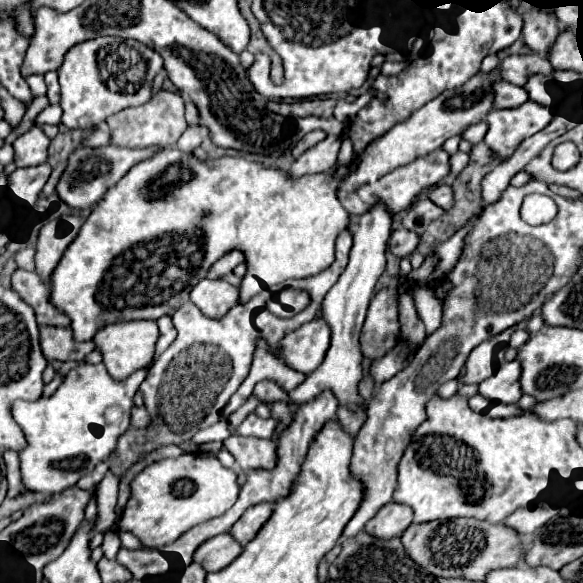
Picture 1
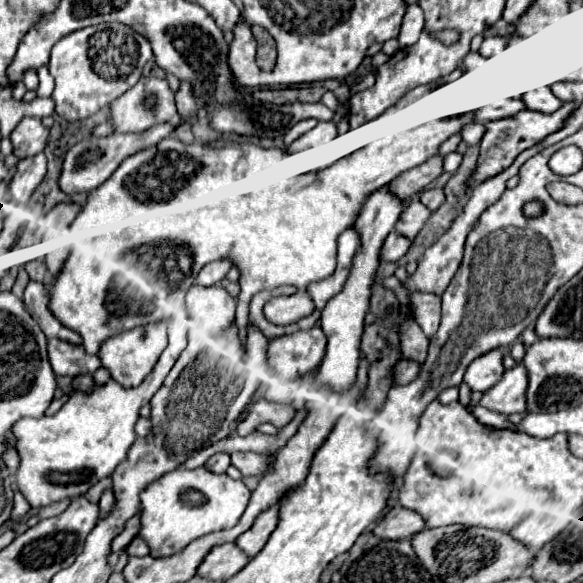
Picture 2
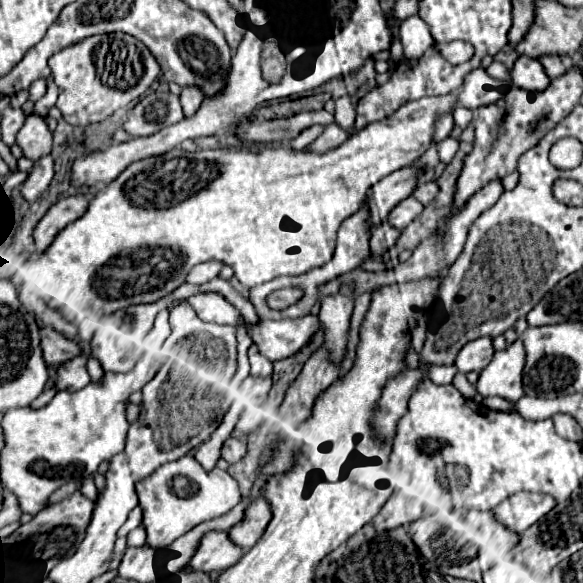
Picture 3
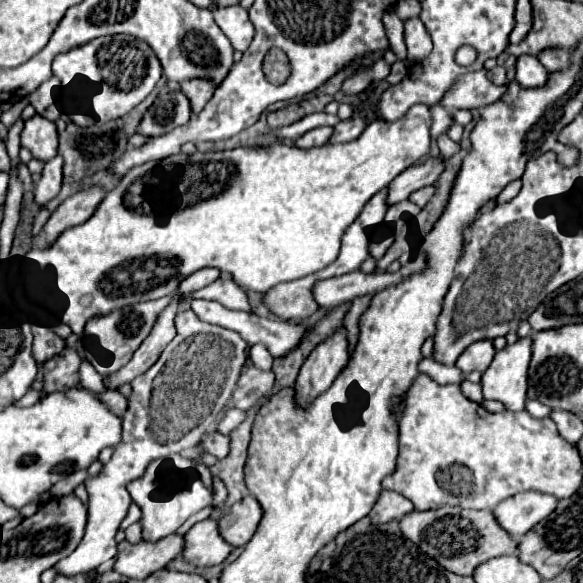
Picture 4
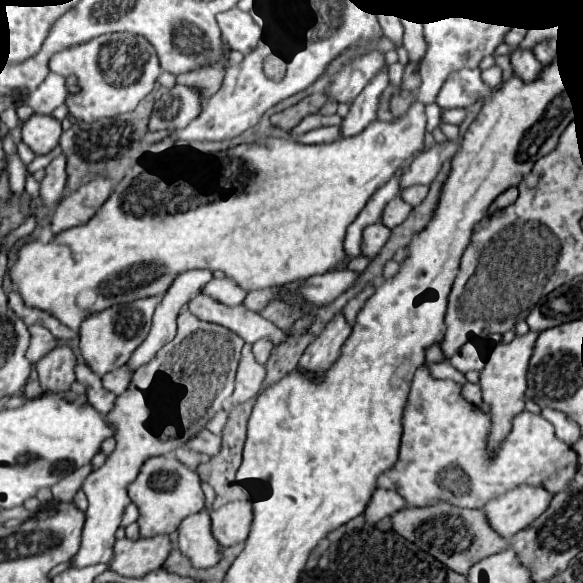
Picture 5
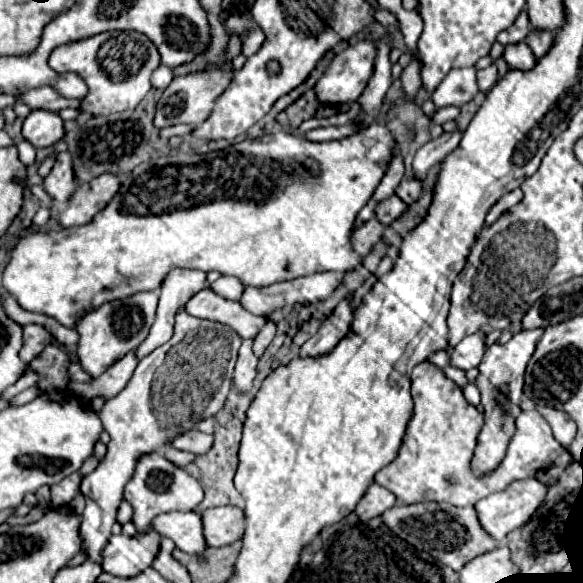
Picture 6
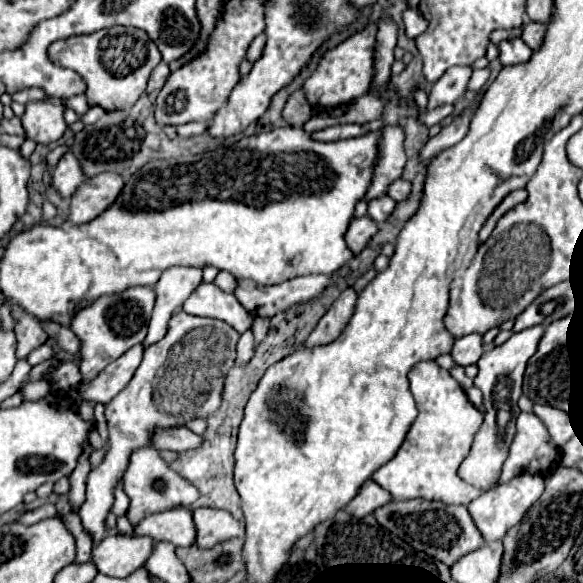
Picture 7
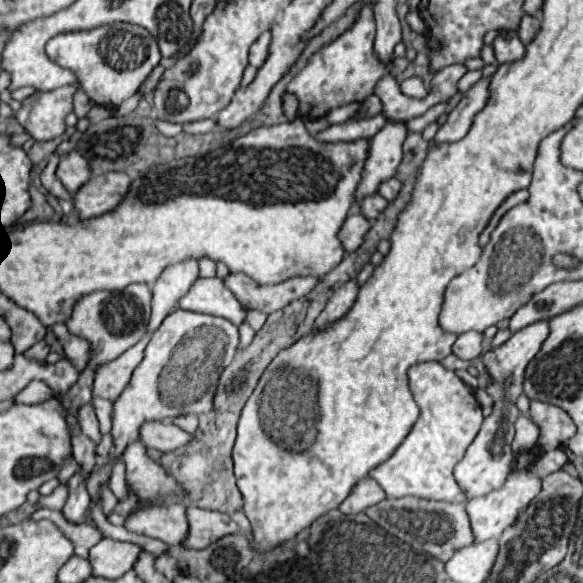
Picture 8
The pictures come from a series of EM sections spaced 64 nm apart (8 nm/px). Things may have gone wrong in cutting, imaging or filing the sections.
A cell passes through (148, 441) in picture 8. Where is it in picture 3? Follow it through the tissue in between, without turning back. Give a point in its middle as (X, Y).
(233, 451)

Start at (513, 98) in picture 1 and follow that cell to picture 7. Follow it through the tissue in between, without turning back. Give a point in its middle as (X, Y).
(452, 87)

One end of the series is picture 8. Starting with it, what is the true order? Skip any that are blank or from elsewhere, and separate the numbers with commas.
8, 7, 6, 5, 4, 3, 2, 1

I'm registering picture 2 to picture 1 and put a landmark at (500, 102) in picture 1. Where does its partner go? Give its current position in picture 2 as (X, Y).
(500, 113)

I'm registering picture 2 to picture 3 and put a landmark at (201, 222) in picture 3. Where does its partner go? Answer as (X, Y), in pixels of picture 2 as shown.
(201, 225)

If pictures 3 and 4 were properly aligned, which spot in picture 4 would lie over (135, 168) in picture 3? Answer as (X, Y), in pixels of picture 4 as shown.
(140, 171)

